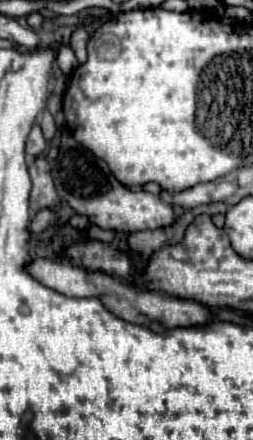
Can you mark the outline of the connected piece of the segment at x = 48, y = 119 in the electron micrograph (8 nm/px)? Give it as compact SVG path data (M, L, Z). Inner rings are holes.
M43 111L41 119L39 119L39 127L43 129L43 135L45 135L45 139L47 139L47 141L49 141L49 139L53 139L53 135L55 135L57 127L55 127L55 121L53 121L53 117L51 117L51 113L49 113L49 111Z

